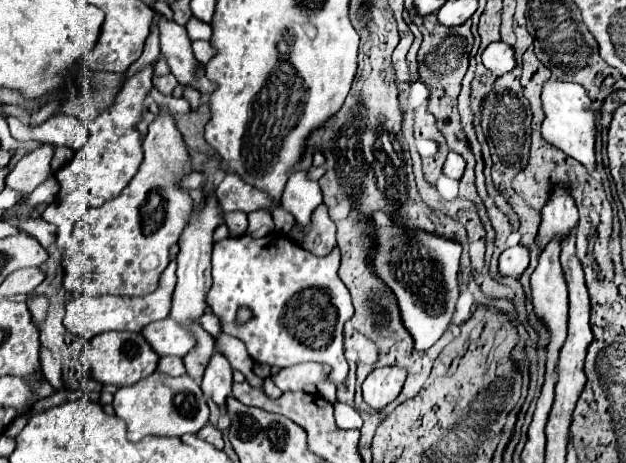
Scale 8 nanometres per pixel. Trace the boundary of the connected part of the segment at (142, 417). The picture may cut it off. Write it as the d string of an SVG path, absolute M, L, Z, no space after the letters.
M155 371L135 385L121 387L113 399L115 413L127 423L127 439L139 441L145 435L177 437L185 433L197 433L209 421L209 407L201 393L201 387L189 377L171 377Z

